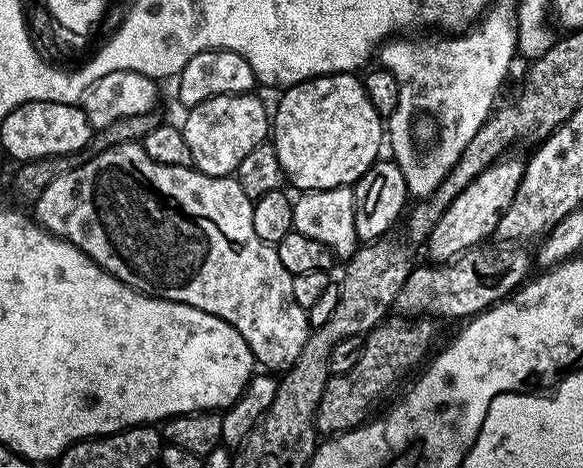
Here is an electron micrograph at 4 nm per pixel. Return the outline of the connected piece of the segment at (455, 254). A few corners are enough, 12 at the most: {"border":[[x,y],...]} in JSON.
{"border":[[525,160],[490,165],[428,234],[446,263],[496,235]]}

